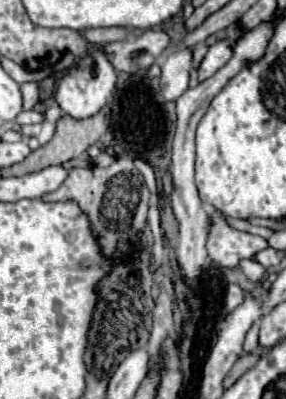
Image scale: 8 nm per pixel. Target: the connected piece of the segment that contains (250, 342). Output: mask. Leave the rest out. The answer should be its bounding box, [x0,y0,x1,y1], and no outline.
[243,324,259,353]

